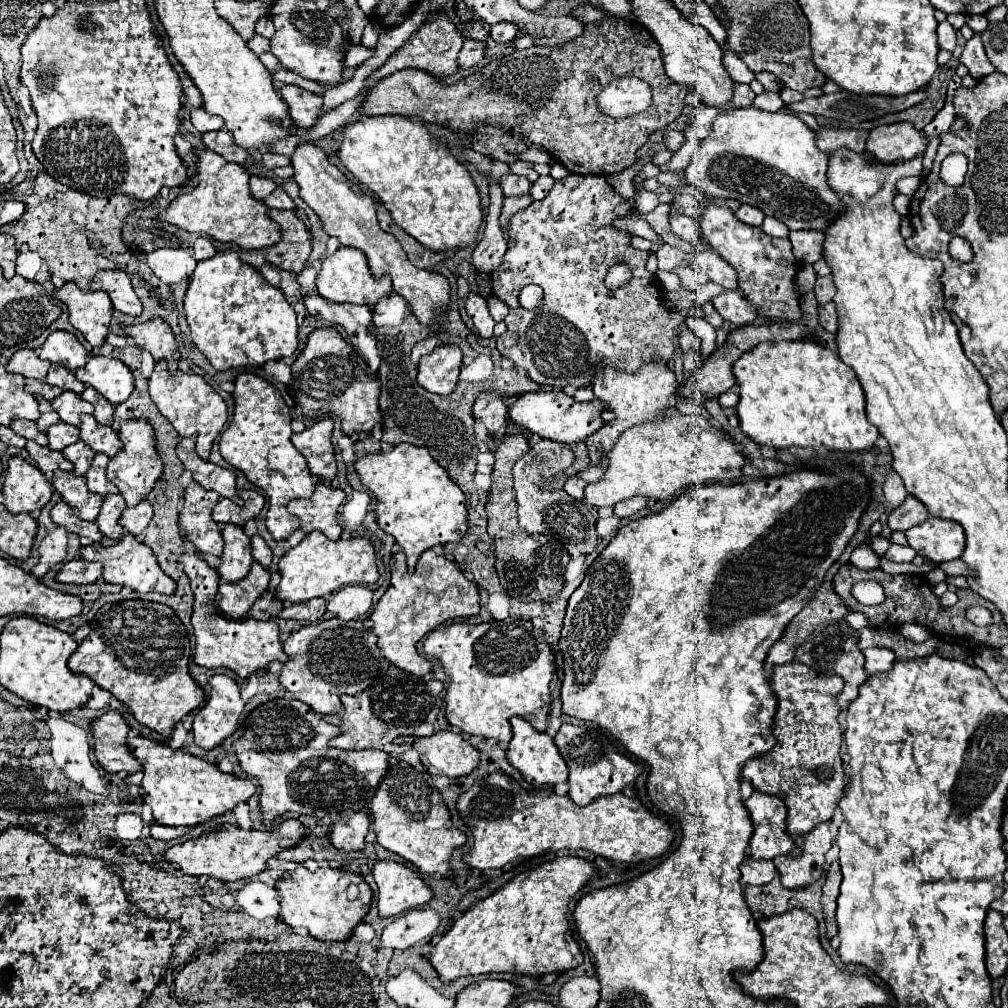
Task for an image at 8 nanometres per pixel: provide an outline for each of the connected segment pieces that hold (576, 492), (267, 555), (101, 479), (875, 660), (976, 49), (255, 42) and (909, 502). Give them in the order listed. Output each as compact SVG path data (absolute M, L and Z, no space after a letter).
M570 477L570 479L566 479L566 483L564 483L564 491L570 495L570 497L574 497L574 499L584 499L584 489L586 489L586 481L582 481L580 477Z
M260 535L252 537L252 555L264 567L268 567L272 563L272 551L270 551L270 547L266 545L266 541Z
M96 453L94 461L92 461L92 467L86 473L88 489L92 493L100 493L102 497L108 495L108 493L118 493L118 487L114 483L110 483L108 477L106 477L106 465L108 465L108 461L110 459L104 453Z
M870 647L864 651L864 657L866 657L866 663L864 663L864 669L870 675L876 675L876 673L888 673L892 669L890 665L890 649L884 649L884 647Z
M974 33L974 37L966 41L964 51L962 51L962 57L960 57L960 63L964 63L970 69L970 75L976 81L996 71L994 65L990 65L990 59L986 57L986 51L984 51L984 45L982 45L982 39L980 39L980 33Z
M254 35L246 45L248 45L248 49L252 49L256 55L260 55L260 53L264 53L264 51L270 49L268 39L264 39L264 37L260 37L260 35Z
M906 497L904 503L896 509L890 511L888 515L888 525L892 531L900 529L900 531L908 531L910 527L922 523L928 517L928 511L924 509L922 501L916 501L912 497Z

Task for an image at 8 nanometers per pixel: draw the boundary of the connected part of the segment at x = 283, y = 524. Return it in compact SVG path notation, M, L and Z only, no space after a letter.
M240 373L236 377L236 381L234 381L234 393L232 395L234 395L234 415L232 415L232 421L230 421L228 429L222 433L220 453L232 467L240 469L250 483L254 483L256 487L264 489L264 493L268 497L266 527L270 529L274 539L286 539L294 529L298 529L298 519L288 513L286 505L290 503L290 499L310 497L312 491L314 491L314 477L308 471L306 459L296 451L296 447L290 441L290 437L292 437L290 409L284 403L284 399L278 393L278 389L272 383L268 383L266 379L262 379L262 377L254 375L254 373Z

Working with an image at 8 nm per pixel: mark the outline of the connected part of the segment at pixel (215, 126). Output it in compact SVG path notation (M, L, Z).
M194 109L192 111L192 125L198 133L208 133L208 131L220 131L224 127L222 117L210 115L204 109Z

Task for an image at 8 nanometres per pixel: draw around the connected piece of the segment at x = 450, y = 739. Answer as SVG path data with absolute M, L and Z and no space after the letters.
M448 729L416 739L414 747L418 749L422 765L432 775L470 775L480 759L480 753L460 733Z

